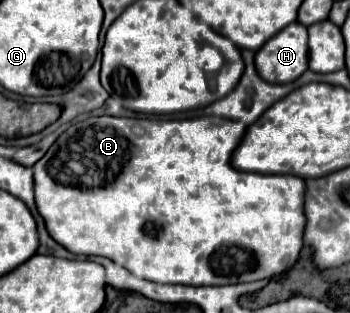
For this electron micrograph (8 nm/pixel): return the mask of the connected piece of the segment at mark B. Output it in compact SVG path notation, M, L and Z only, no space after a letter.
M89 117L71 125L59 135L51 149L35 163L33 181L35 181L35 205L45 221L45 227L53 241L63 245L75 255L101 255L119 263L133 275L155 281L155 283L179 283L179 285L233 285L257 281L273 275L281 275L291 269L303 249L303 193L305 181L293 175L261 175L261 173L243 173L233 169L231 153L239 145L245 133L243 123L219 117L199 117L199 119L127 119L127 117Z

